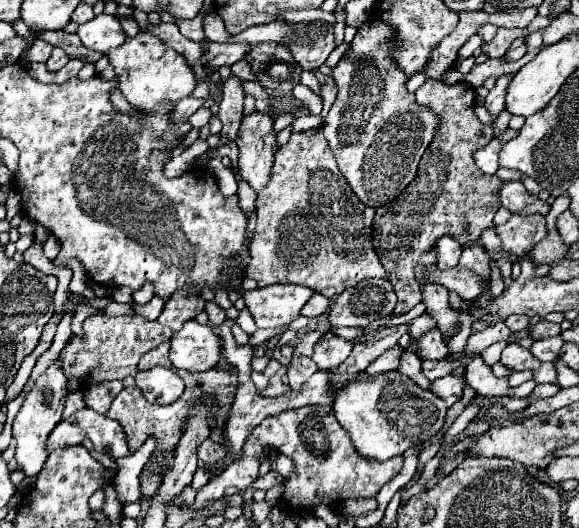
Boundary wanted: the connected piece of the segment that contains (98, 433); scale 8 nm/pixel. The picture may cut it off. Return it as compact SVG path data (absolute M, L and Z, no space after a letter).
M88 407L76 411L68 419L62 419L56 429L52 431L46 447L48 451L54 451L56 447L64 445L78 445L80 437L88 437L94 443L94 449L100 453L106 453L110 449L114 459L128 455L126 435L118 421L108 419L106 415L100 415Z

